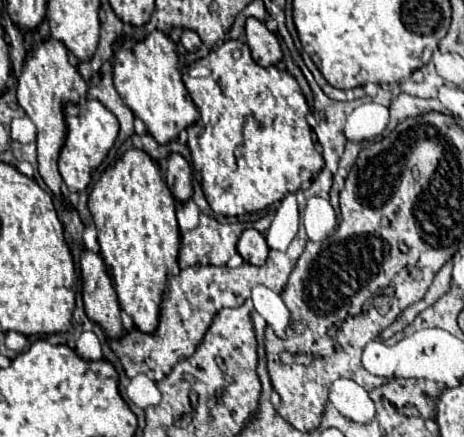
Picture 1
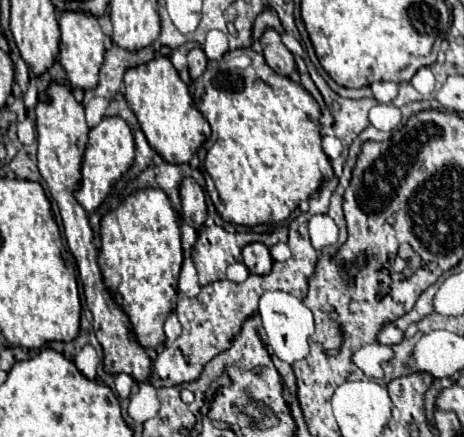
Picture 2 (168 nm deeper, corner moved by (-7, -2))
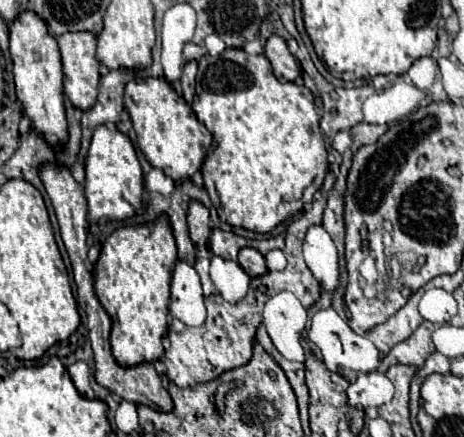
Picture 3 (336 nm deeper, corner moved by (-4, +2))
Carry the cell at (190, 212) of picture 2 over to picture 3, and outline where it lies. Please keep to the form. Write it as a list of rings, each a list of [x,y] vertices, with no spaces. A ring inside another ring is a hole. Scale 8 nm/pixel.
[[[191,202],[187,224],[189,224],[189,232],[191,232],[193,244],[195,246],[205,246],[209,242],[209,232],[211,232],[209,210],[203,204],[199,204],[199,202]]]

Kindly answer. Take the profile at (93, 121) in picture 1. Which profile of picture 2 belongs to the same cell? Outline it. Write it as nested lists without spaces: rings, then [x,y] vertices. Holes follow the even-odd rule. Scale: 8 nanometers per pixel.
[[[104,116],[102,122],[98,126],[94,126],[88,134],[88,144],[86,144],[86,152],[84,152],[84,160],[82,160],[82,168],[80,168],[82,180],[80,180],[78,190],[74,192],[76,200],[86,208],[86,212],[96,210],[104,202],[112,184],[130,168],[132,160],[134,160],[132,130],[118,116]]]

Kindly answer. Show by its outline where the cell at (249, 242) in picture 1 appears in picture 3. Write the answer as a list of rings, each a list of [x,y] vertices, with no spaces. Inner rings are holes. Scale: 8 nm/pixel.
[[[243,248],[239,252],[239,264],[241,268],[253,278],[253,276],[263,276],[267,272],[267,266],[265,266],[265,258],[253,250],[253,248]]]

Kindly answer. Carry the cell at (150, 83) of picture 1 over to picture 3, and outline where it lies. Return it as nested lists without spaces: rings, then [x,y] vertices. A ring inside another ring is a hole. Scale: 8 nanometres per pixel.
[[[163,78],[129,82],[125,88],[125,108],[137,134],[137,144],[153,168],[163,170],[175,184],[189,180],[201,170],[203,158],[213,142],[211,132],[193,116],[191,106],[177,96],[173,86]]]

